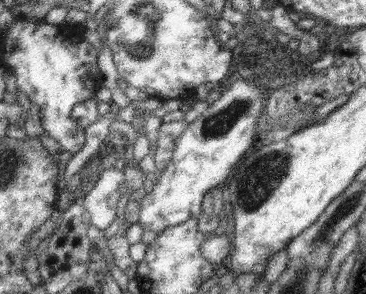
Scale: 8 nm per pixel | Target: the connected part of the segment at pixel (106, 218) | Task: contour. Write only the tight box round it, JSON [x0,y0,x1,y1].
[80,167,124,231]

